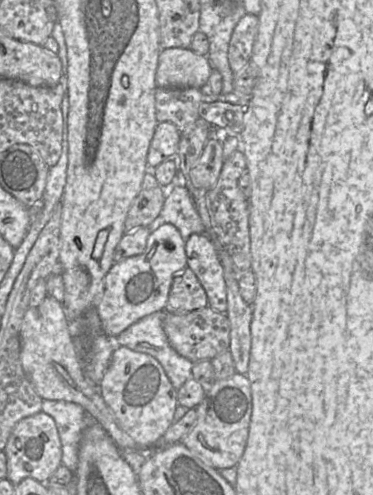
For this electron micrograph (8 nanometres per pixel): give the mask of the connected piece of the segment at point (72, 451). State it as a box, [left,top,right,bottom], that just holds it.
[41,400,92,472]

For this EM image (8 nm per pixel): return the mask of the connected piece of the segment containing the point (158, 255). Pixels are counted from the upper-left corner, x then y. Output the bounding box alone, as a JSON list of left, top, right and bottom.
[95,223,187,337]

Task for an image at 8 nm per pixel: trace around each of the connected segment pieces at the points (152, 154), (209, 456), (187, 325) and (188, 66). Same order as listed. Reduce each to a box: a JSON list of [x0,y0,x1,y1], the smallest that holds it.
[[147,122,181,171],[181,372,252,470],[163,306,229,363],[155,48,212,89]]

